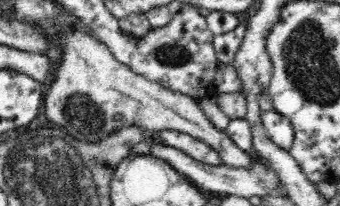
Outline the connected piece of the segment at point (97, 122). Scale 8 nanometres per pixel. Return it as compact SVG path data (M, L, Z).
M78 30L60 32L58 42L60 42L60 48L62 48L62 62L56 70L54 81L49 84L50 88L43 100L44 108L46 108L45 114L49 122L62 126L66 134L72 138L86 143L98 144L98 142L104 142L117 130L135 124L144 130L176 130L203 140L218 152L223 164L230 168L252 170L256 163L260 163L255 153L238 148L226 131L218 130L200 108L197 100L191 96L171 91L164 87L162 83L150 81L145 76L134 72L129 66L118 62L106 45L94 40L88 34Z

